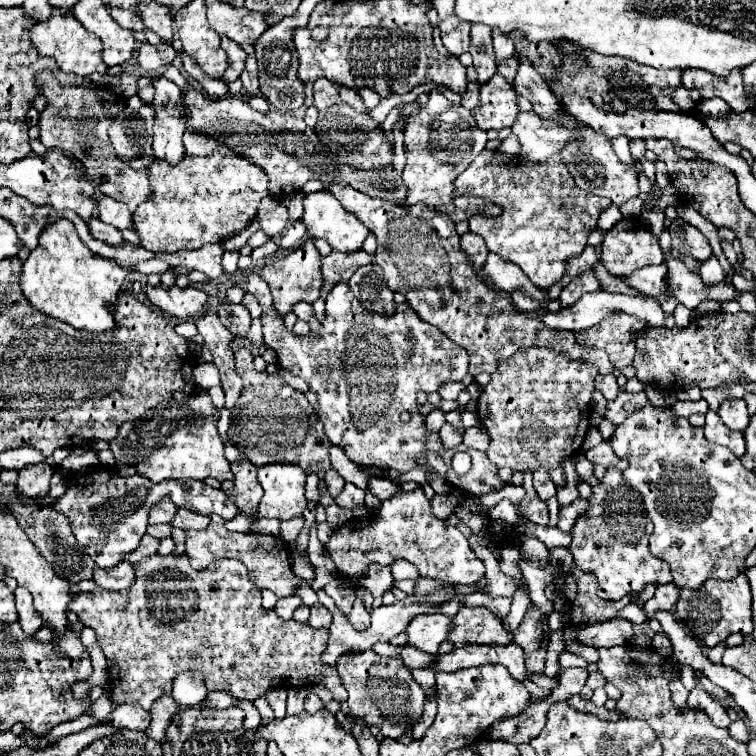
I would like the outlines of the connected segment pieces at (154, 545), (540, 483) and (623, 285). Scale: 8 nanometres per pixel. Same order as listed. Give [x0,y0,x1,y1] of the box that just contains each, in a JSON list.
[[125,534,159,564],[533,468,557,500],[593,243,642,295]]

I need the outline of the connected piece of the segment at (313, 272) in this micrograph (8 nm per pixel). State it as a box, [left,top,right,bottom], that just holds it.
[261,242,321,316]

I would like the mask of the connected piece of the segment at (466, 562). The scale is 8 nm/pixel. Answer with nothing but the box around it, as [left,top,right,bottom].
[327,488,485,584]

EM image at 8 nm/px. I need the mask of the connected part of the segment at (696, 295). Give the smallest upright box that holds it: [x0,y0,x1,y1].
[659,228,741,308]

